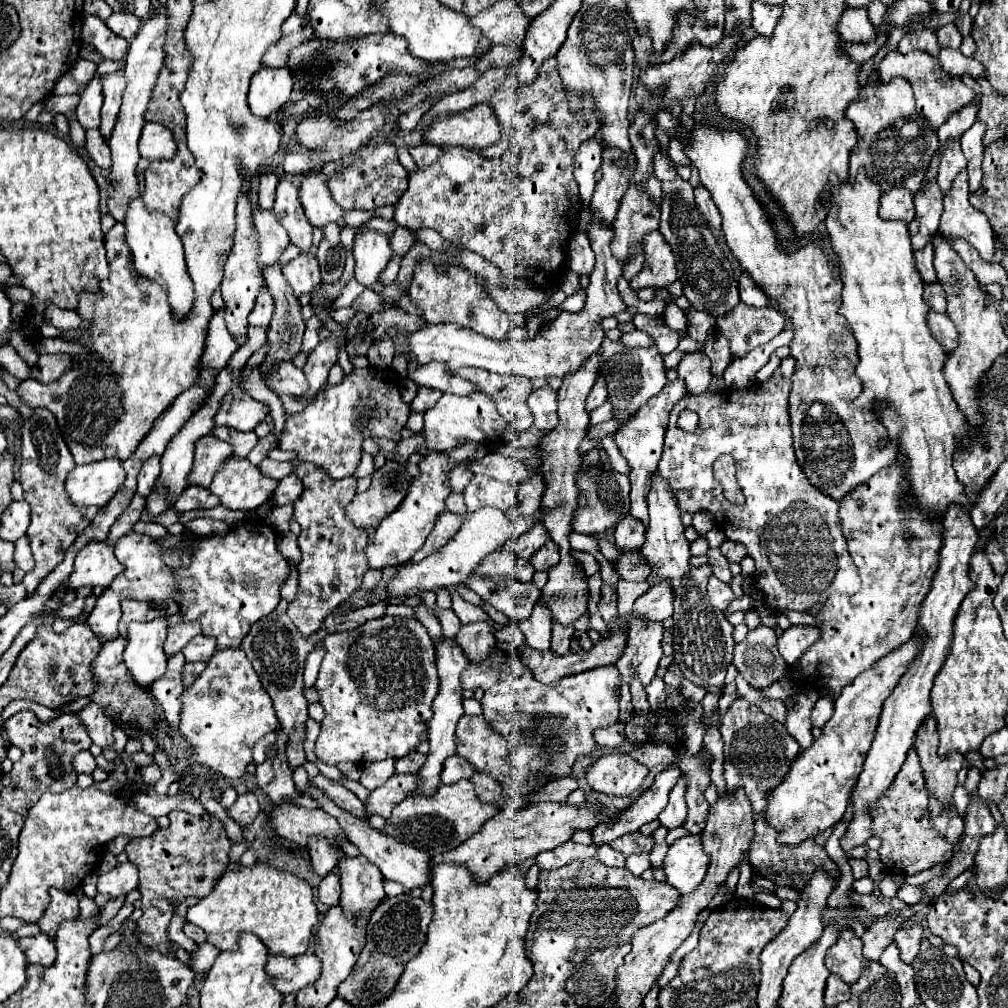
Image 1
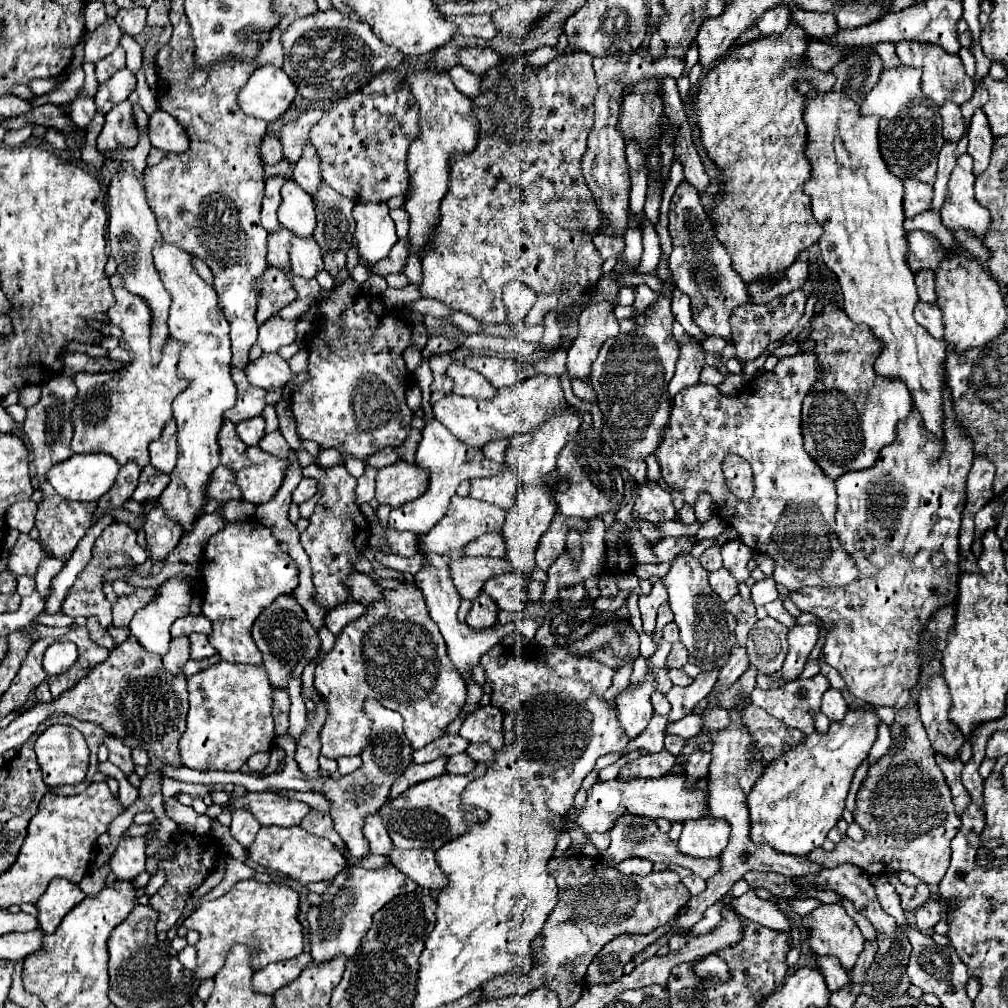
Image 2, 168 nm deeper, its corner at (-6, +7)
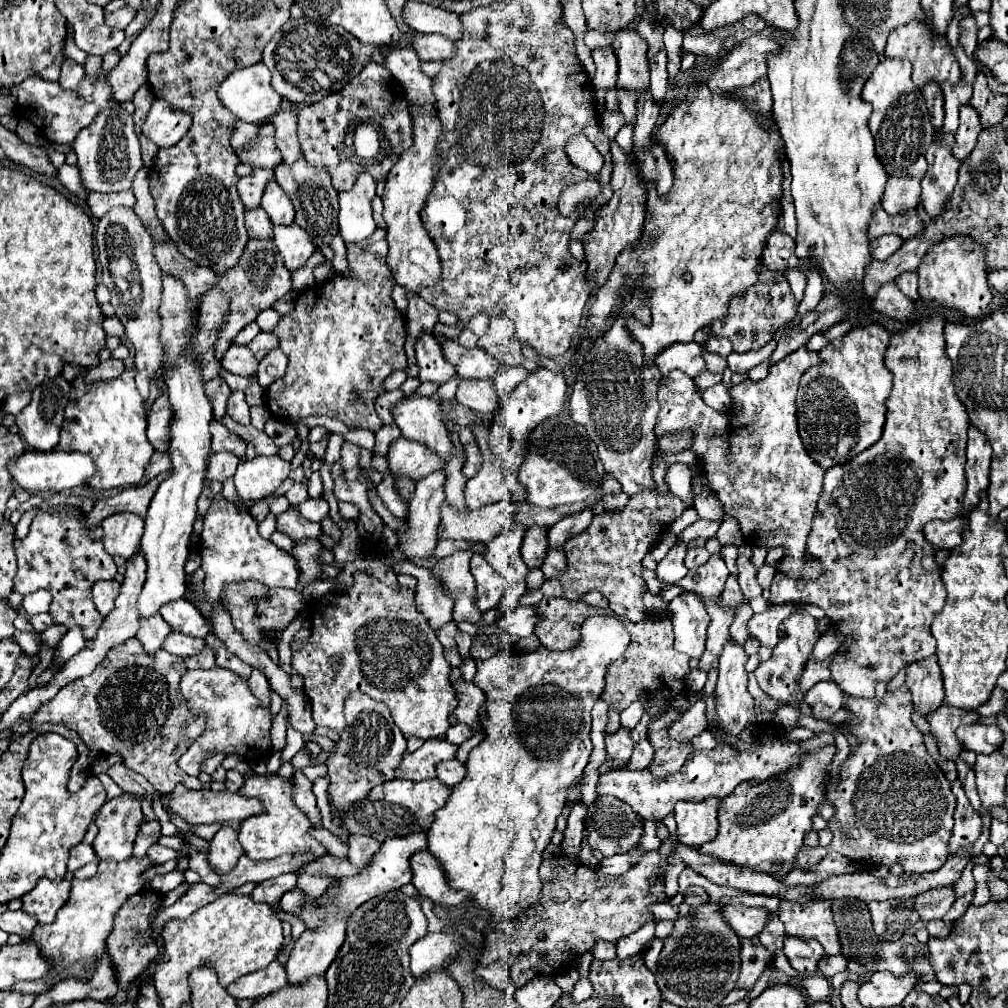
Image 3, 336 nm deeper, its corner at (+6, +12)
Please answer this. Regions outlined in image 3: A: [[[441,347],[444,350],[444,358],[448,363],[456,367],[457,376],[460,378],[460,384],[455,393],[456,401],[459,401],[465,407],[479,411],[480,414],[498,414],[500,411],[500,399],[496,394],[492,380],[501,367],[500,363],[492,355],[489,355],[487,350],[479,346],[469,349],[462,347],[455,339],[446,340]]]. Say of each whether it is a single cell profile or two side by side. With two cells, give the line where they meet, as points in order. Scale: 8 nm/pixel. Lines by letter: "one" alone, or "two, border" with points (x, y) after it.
A: two, border (460, 378), (476, 378), (492, 379)

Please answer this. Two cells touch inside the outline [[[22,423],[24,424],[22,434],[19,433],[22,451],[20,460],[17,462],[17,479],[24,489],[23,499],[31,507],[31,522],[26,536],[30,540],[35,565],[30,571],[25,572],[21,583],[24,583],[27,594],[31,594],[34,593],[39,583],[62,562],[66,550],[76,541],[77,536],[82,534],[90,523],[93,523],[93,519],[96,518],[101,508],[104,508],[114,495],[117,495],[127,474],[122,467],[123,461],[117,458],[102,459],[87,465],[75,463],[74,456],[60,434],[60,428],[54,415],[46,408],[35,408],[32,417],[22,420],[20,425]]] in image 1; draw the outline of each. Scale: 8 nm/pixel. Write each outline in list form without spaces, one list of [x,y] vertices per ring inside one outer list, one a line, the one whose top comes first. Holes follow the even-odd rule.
[[[35,408],[32,417],[22,420],[20,425],[22,423],[22,434],[19,433],[22,451],[17,462],[17,479],[24,489],[23,499],[31,507],[31,522],[26,536],[30,540],[35,565],[25,572],[21,583],[24,583],[27,594],[31,594],[62,562],[66,550],[93,523],[101,507],[75,505],[66,492],[65,479],[77,463],[60,434],[52,412],[46,408]]]
[[[109,458],[87,465],[76,464],[65,479],[66,492],[72,502],[104,508],[117,495],[127,477],[122,462]]]

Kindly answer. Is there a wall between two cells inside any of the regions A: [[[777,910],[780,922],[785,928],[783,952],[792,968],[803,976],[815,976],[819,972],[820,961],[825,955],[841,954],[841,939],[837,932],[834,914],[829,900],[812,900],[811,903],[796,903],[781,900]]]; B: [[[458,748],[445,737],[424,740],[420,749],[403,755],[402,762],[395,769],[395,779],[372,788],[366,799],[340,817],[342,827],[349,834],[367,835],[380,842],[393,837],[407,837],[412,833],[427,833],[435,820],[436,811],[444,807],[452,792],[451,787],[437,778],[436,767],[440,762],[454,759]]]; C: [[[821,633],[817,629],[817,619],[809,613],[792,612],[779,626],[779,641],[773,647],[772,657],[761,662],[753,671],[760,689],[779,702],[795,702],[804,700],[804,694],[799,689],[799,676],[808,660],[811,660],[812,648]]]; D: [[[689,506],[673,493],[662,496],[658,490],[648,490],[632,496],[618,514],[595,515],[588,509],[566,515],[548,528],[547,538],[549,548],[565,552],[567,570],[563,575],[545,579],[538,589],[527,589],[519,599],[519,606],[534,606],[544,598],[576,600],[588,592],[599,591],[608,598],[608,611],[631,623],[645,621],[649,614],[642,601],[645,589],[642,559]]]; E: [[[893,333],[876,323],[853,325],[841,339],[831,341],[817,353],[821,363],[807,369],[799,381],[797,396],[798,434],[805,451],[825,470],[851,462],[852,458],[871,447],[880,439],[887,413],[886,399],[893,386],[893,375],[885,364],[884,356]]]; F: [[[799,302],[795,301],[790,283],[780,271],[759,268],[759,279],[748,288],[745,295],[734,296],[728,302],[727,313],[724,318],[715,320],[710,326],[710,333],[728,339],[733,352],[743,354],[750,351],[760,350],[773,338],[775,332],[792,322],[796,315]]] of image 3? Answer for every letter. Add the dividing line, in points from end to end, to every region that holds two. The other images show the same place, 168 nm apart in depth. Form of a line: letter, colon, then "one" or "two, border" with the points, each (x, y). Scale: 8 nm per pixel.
A: two, border (785, 936), (794, 935), (806, 939), (813, 938), (825, 954)
B: two, border (395, 778), (415, 780), (436, 778)
C: one
D: two, border (594, 514), (590, 524), (570, 538), (563, 545), (563, 549)
E: one
F: one

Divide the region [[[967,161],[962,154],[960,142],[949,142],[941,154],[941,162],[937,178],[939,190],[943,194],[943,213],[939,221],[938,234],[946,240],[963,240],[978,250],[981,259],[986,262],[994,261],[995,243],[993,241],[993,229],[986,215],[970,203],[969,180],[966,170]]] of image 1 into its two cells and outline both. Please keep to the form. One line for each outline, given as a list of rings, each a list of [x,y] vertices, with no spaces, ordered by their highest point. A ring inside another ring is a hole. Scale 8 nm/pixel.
[[[949,142],[946,144],[941,154],[941,162],[937,178],[939,190],[942,194],[948,193],[952,187],[952,182],[957,175],[961,174],[962,170],[966,170],[967,161],[962,154],[960,142]]]
[[[962,170],[961,174],[954,178],[948,193],[943,194],[943,213],[939,221],[938,234],[949,241],[963,240],[963,242],[974,247],[974,250],[978,250],[981,259],[986,262],[993,262],[995,254],[993,229],[986,215],[970,203],[970,193],[967,170]]]

